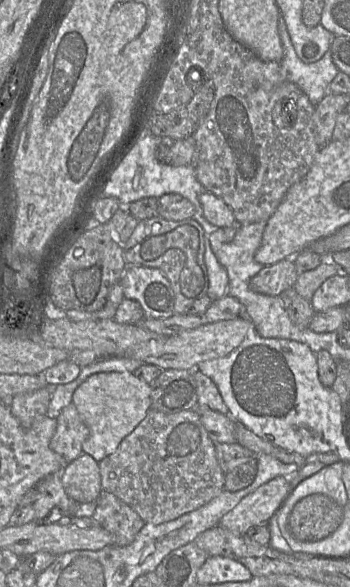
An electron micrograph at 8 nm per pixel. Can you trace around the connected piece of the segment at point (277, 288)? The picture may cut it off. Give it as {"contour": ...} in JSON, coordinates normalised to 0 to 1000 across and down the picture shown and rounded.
{"contour":[[[820,440],[751,457],[717,474],[714,491],[734,499],[797,504],[840,487],[851,463],[840,443]]]}

